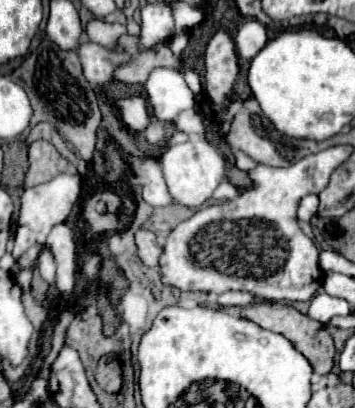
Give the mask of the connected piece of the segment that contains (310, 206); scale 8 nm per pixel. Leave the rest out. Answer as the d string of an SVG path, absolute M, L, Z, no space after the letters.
M310 194L310 196L306 196L306 198L300 202L298 220L300 220L300 222L308 222L316 212L318 212L318 196Z

